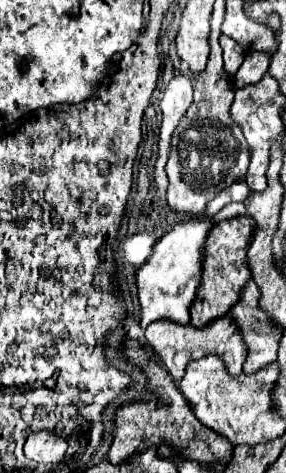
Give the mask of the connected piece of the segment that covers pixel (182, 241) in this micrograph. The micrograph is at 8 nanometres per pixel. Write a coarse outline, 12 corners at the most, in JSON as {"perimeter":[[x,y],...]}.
{"perimeter":[[210,218],[176,224],[138,268],[142,328],[190,322]]}

